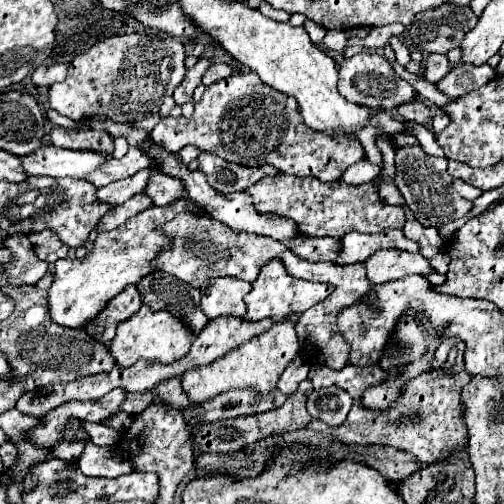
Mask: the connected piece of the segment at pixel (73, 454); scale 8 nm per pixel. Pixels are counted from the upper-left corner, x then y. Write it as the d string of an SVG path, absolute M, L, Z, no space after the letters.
M62 441L57 447L51 449L50 456L46 461L58 458L66 461L79 458L85 447L83 442L66 442Z

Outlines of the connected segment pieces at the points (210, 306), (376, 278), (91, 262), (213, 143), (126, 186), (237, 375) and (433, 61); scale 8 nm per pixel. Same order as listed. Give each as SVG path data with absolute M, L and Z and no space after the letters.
M214 278L208 280L202 292L202 310L212 320L218 316L244 318L246 304L244 296L250 292L250 284L238 278Z
M378 250L364 264L368 270L368 280L374 284L400 280L410 274L428 276L436 272L422 254L412 254L408 250Z
M176 200L170 206L150 206L148 210L126 220L112 232L100 232L94 240L94 248L82 258L56 260L54 282L48 290L48 310L52 322L66 328L84 328L116 294L128 284L136 284L140 278L152 272L152 258L160 248L168 248L172 242L168 236L158 232L158 226L172 220L180 212L200 212L202 208L190 200Z
M254 72L234 74L206 86L190 118L168 116L154 126L150 136L168 152L178 152L180 148L194 144L228 162L242 166L272 164L286 174L314 176L322 182L338 180L348 166L364 160L364 148L356 138L336 136L334 142L332 136L304 126L296 100L262 84Z
M150 166L150 168L144 168L144 170L136 172L132 178L126 178L122 182L114 182L112 186L104 186L104 188L98 190L98 196L100 196L98 200L118 206L118 204L126 202L128 198L132 198L134 194L144 192L150 174L156 174L156 172L160 172L158 166Z
M278 322L268 332L230 350L220 360L214 360L208 366L198 366L198 368L186 370L182 374L182 388L194 404L206 402L206 400L214 398L216 394L224 394L228 390L242 390L242 388L260 390L260 394L272 394L272 390L276 390L276 384L278 384L284 368L288 366L288 362L292 362L292 358L298 354L298 350L300 350L300 344L296 338L294 324Z
M430 54L426 64L424 64L424 78L432 84L436 84L440 78L444 78L450 70L450 64L448 64L448 58L442 56L442 54Z

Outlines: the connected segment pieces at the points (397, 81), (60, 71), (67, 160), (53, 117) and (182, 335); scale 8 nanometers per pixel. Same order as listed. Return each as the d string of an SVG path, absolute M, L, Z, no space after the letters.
M360 52L354 58L348 58L340 64L340 76L338 76L338 90L340 94L344 94L344 98L348 98L350 102L356 104L364 104L364 106L374 106L374 108L382 108L382 110L392 110L398 108L402 104L408 104L416 98L414 88L402 80L394 68L392 62L384 56L384 54L376 54L376 52Z
M54 64L48 68L40 66L32 74L32 82L34 82L34 86L52 86L66 78L66 70L68 70L66 64Z
M44 146L42 150L22 158L24 172L28 176L56 176L56 178L84 178L112 154L92 154L92 150L64 150L56 146Z
M48 110L48 112L46 112L46 116L50 118L52 126L64 126L64 128L74 128L74 126L76 126L76 124L74 124L74 120L70 120L70 118L62 116L62 114L56 114L56 110Z
M142 306L132 318L120 322L116 328L116 336L110 342L110 354L116 360L118 368L128 368L136 360L148 360L148 362L160 362L168 364L174 362L176 358L182 358L192 344L192 332L172 314L166 310L152 312L148 306Z

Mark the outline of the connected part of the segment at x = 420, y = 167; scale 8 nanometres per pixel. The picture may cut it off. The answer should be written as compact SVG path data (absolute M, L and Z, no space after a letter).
M402 146L396 154L396 186L400 188L406 204L416 214L416 220L424 226L442 228L448 222L454 222L466 216L472 208L472 202L458 196L452 188L452 176L448 170L448 158L434 158L422 150L422 146Z

